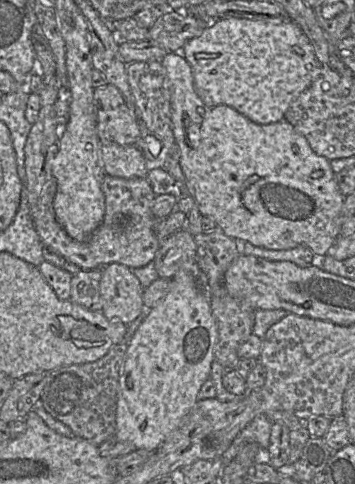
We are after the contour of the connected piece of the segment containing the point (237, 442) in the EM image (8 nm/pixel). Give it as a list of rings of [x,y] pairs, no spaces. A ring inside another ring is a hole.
[[[265,414],[257,415],[239,432],[223,453],[222,458],[225,464],[235,458],[241,448],[247,443],[255,442],[262,449],[267,450],[270,441],[271,424]]]

